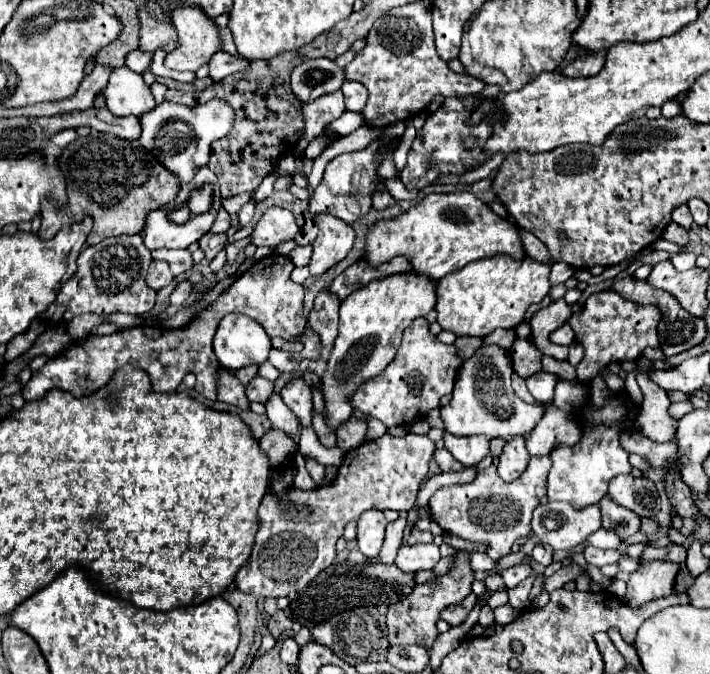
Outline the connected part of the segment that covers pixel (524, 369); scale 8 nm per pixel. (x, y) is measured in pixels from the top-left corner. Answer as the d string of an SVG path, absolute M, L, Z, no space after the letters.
M515 338L513 346L509 348L509 356L511 356L513 370L521 378L529 378L529 376L541 372L541 354L529 340Z

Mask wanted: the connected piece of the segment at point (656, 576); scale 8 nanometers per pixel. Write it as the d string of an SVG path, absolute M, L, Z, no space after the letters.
M669 560L639 562L639 568L631 572L627 582L627 606L641 606L643 602L651 602L655 598L673 594L677 572L679 564Z

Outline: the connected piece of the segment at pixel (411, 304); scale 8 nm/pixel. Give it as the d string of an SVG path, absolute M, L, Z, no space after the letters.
M417 272L405 274L391 274L381 280L373 280L367 286L351 292L341 302L341 318L339 318L339 336L335 340L327 370L321 378L323 398L327 408L327 426L337 430L343 422L351 418L351 404L349 394L361 386L363 382L371 380L385 366L393 360L403 330L419 316L427 316L437 304L435 282Z

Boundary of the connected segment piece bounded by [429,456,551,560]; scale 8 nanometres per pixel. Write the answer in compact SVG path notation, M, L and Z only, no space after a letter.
M531 456L527 470L513 482L503 482L495 466L481 470L473 482L455 484L439 488L431 500L433 520L449 534L455 534L471 542L487 542L489 556L499 560L511 552L517 538L531 534L531 514L539 506L539 500L547 494L547 470L551 468L551 458Z

